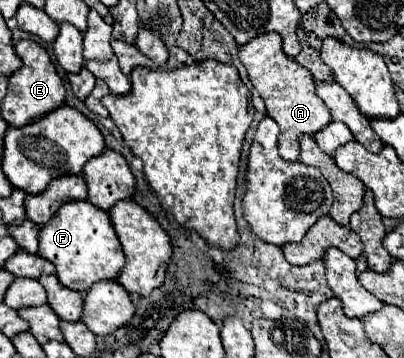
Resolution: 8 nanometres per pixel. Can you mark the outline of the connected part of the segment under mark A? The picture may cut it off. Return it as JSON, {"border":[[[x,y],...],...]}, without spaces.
{"border":[[[264,33],[264,35],[254,37],[252,41],[240,47],[238,57],[244,63],[254,89],[264,99],[268,115],[280,127],[280,137],[278,137],[280,155],[286,161],[298,161],[300,159],[300,137],[314,135],[332,121],[330,111],[326,109],[324,101],[316,95],[312,73],[304,69],[302,65],[298,65],[294,59],[284,55],[282,37],[278,37],[278,33]]]}

